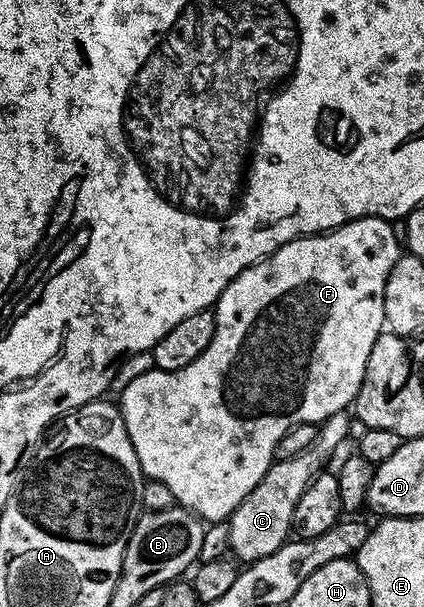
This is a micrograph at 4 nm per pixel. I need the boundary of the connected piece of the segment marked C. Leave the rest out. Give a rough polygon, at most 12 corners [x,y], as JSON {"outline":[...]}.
{"outline":[[332,414],[299,456],[276,460],[228,519],[248,564],[290,537],[295,504],[349,438]]}

